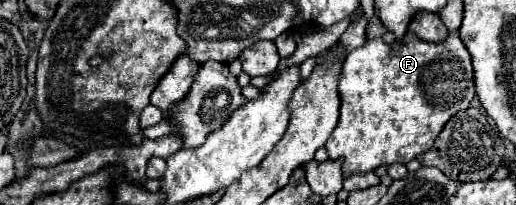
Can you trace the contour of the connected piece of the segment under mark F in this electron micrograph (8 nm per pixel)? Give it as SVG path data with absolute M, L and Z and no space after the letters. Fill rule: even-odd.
M450 32L444 44L430 44L414 34L406 34L394 44L382 40L368 40L364 46L352 50L344 62L338 80L338 96L342 102L342 112L336 130L326 142L328 158L342 158L344 174L364 174L378 166L390 166L394 162L408 164L424 150L432 148L434 138L444 128L444 124L458 112L470 106L474 98L474 74L470 64L470 54L460 42L458 32Z

